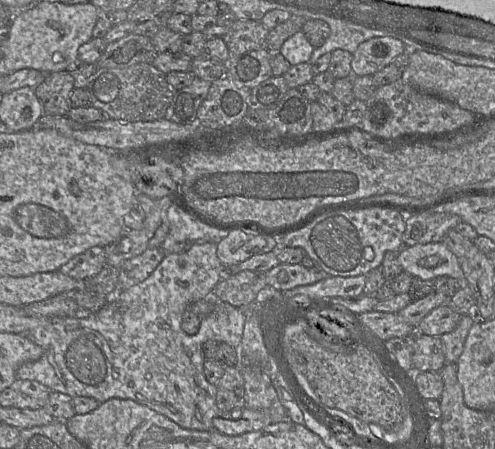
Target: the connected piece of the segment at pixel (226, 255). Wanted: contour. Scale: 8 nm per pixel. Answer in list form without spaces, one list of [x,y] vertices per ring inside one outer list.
[[[232,230],[217,244],[217,256],[225,268],[262,254],[267,236],[254,231]]]

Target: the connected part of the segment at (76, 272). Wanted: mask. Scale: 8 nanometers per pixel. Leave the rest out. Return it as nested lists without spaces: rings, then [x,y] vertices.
[[[94,246],[76,255],[59,269],[63,274],[81,282],[97,275],[106,265],[106,250],[103,246]]]

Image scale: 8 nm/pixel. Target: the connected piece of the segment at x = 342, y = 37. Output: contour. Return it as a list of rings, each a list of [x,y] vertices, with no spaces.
[[[307,10],[303,11],[310,15],[309,19],[323,20],[330,28],[329,37],[321,46],[313,50],[308,61],[311,65],[313,65],[323,54],[332,53],[336,49],[345,50],[353,54],[362,42],[374,37],[388,36],[397,39],[397,34],[394,32],[372,30],[324,14],[313,13]]]

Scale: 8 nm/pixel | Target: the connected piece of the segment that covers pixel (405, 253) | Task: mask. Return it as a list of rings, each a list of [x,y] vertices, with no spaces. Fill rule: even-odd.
[[[441,241],[403,246],[398,255],[402,270],[414,278],[434,280],[448,276],[466,283],[458,257]]]

